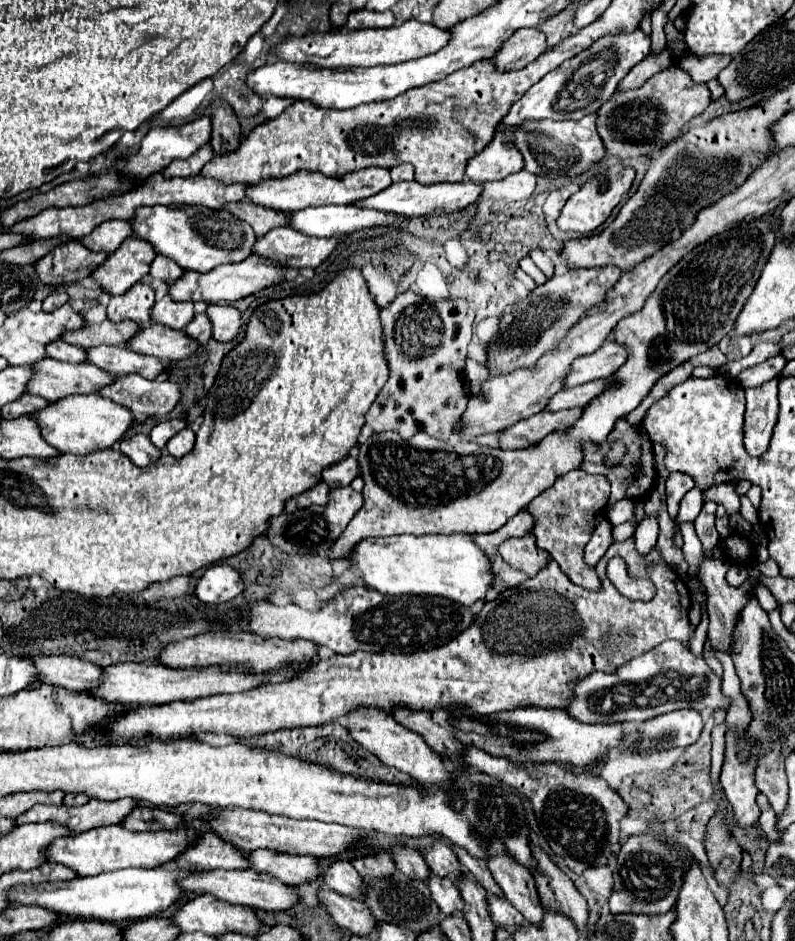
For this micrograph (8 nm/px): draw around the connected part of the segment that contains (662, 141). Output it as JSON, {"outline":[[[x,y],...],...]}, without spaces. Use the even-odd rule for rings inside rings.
{"outline":[[[671,66],[655,74],[641,88],[615,94],[609,102],[605,102],[599,110],[597,130],[609,154],[619,158],[649,156],[681,136],[681,128],[691,118],[699,116],[709,106],[709,102],[711,92],[707,94],[705,84],[695,84],[683,68]]]}

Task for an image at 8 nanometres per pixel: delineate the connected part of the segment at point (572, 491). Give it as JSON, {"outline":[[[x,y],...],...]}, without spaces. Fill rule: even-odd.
{"outline":[[[571,470],[565,476],[561,476],[549,490],[541,492],[531,504],[529,510],[533,516],[537,516],[537,528],[535,538],[537,546],[547,550],[559,564],[559,568],[567,574],[567,578],[583,586],[587,590],[595,590],[599,586],[599,578],[595,574],[595,568],[585,564],[583,552],[585,544],[591,540],[593,528],[605,518],[607,502],[611,494],[611,482],[603,474],[587,474],[585,470]]]}

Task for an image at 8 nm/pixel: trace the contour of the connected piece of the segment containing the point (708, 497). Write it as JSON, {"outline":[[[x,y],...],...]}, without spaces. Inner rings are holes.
{"outline":[[[733,483],[709,486],[703,492],[703,500],[723,504],[729,514],[739,512],[739,495],[736,493]]]}

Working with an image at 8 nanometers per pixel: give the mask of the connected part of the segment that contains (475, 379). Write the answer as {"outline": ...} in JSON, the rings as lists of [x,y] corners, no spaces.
{"outline":[[[467,358],[465,368],[467,368],[467,376],[471,380],[471,394],[477,394],[479,386],[485,382],[485,368],[481,364],[477,364],[473,358]]]}

